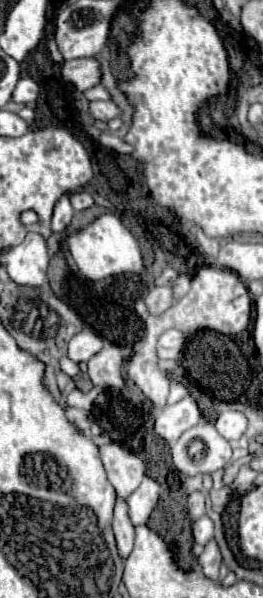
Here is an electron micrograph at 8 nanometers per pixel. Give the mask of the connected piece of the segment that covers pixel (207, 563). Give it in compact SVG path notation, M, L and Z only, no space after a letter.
M211 538L211 542L205 546L201 558L199 558L199 566L203 568L203 572L217 580L219 578L219 568L221 568L221 552L219 552L219 546L215 542L215 538Z

